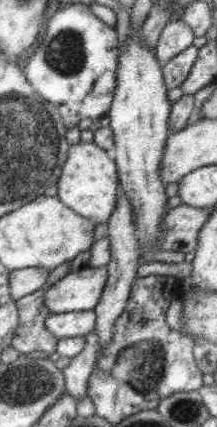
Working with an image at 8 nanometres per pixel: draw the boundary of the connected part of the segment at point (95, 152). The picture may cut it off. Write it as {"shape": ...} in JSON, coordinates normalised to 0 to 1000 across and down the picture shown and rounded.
{"shape":[[[364,333],[318,344],[281,412],[263,424],[267,466],[332,494],[429,520],[498,518],[558,443],[539,386],[507,370],[484,349],[452,344],[433,333]]]}

